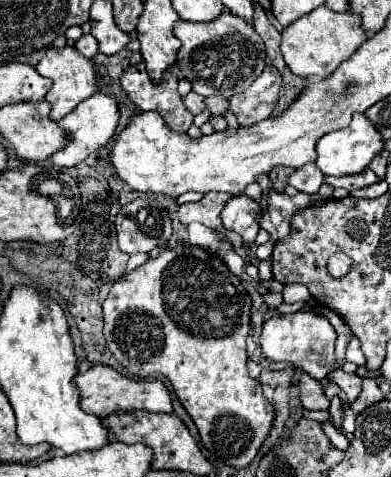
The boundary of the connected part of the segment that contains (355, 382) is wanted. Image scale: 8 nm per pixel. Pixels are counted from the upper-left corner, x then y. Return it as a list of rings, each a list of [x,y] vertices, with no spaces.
[[[335,369],[333,373],[327,375],[329,383],[335,383],[345,395],[349,401],[355,401],[357,395],[361,393],[361,377],[359,375],[353,375],[353,373],[345,373],[343,369]]]

